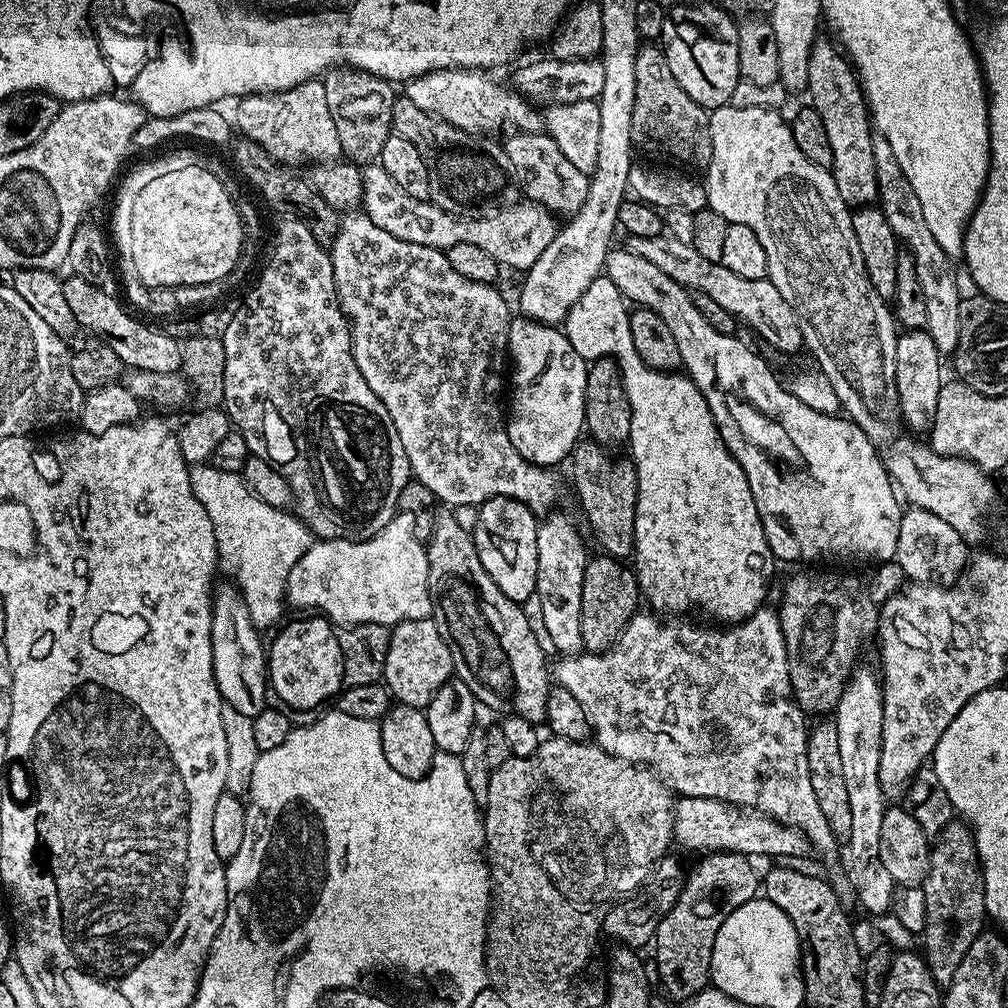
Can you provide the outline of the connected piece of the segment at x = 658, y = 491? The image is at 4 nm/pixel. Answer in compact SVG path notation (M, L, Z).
M601 274L596 280L590 282L590 286L586 288L585 293L574 302L573 308L570 309L568 316L563 320L562 331L564 337L570 342L570 346L574 346L574 350L578 350L578 354L583 360L591 362L611 358L615 360L620 368L620 377L624 383L626 398L630 402L630 410L632 411L630 414L628 444L630 449L632 448L630 459L636 466L636 481L638 482L636 521L634 522L634 538L636 539L634 571L636 580L640 584L643 599L647 603L649 600L653 604L651 607L657 613L676 614L679 613L676 612L679 608L701 608L706 615L713 616L716 619L713 621L719 622L721 625L738 624L740 621L745 620L747 616L756 613L767 601L764 599L768 596L768 583L772 580L772 564L774 565L774 557L770 546L766 542L766 534L760 521L758 506L754 502L754 494L750 494L750 482L746 482L746 474L742 470L742 466L722 442L718 426L710 414L710 406L706 406L706 398L702 398L702 390L698 390L698 386L688 375L677 374L675 371L660 372L658 369L651 369L638 356L638 351L634 348L634 342L631 341L629 313L629 305L625 301L624 295L618 290L618 286L614 286L611 275Z

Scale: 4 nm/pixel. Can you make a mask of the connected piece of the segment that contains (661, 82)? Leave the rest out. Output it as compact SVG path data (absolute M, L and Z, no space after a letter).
M663 47L638 48L637 60L634 62L632 143L652 159L649 161L664 166L679 166L684 170L707 169L712 157L709 115L709 109L694 102L694 98L690 98L690 94L678 86L678 78L674 78L674 70L670 70L670 62L664 56Z

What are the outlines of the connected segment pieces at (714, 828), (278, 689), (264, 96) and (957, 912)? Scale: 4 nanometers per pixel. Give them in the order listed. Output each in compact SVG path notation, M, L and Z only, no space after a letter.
M679 797L673 807L673 839L688 850L701 852L741 853L749 858L756 856L786 856L800 858L811 851L811 844L792 825L779 823L771 816L756 810L737 807L718 799Z
M309 616L286 625L268 648L269 683L273 693L296 710L310 710L341 691L344 677L340 675L341 649L324 616Z
M323 79L307 80L290 90L281 92L253 92L251 96L241 96L235 101L236 118L234 128L245 140L253 140L270 154L279 164L327 164L341 155L338 130L334 130L334 118L330 118L330 106L326 106L326 86Z
M950 823L935 837L931 845L929 874L922 889L925 894L922 952L937 984L947 986L951 984L972 943L986 928L984 878L980 871L980 857L976 855L976 842L967 823Z

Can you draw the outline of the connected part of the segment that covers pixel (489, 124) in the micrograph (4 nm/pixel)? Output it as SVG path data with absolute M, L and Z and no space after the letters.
M443 68L412 77L403 85L402 92L418 110L426 110L426 114L437 116L439 120L450 122L450 126L475 136L496 134L492 132L500 132L503 128L537 131L542 118L538 112L532 112L533 105L509 87L495 84L488 76L491 75L475 68Z

